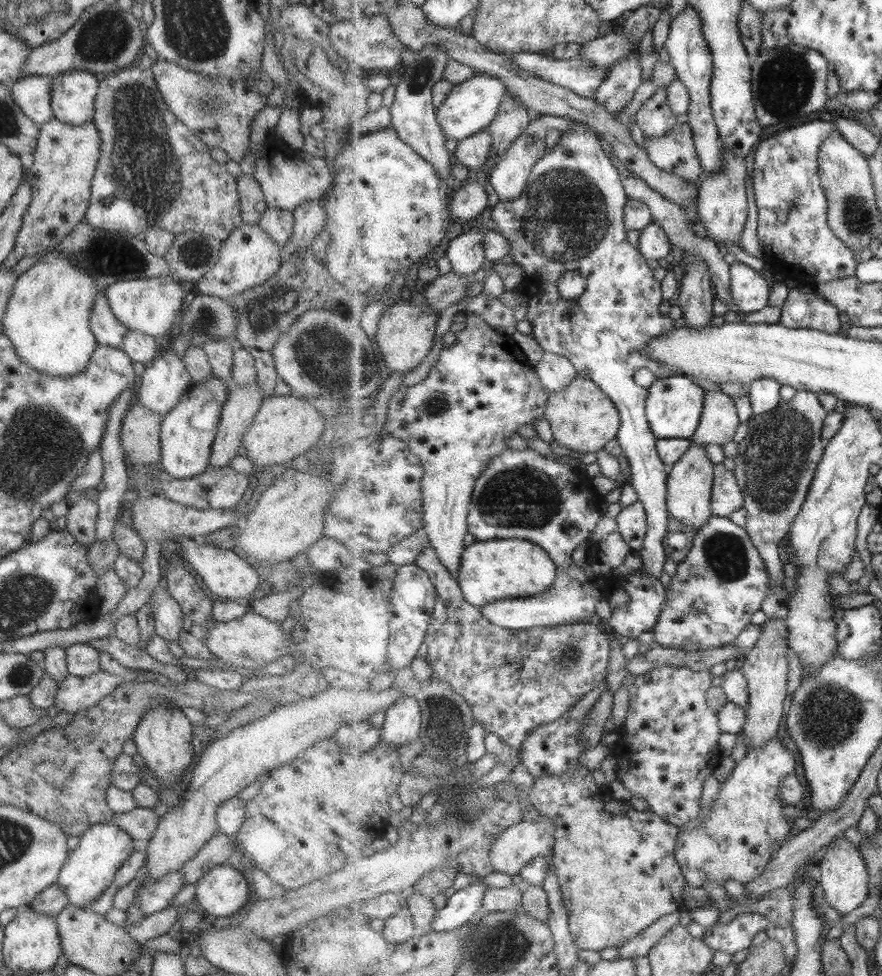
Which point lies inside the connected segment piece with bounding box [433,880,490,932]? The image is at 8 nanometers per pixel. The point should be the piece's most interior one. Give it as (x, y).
(464, 905)

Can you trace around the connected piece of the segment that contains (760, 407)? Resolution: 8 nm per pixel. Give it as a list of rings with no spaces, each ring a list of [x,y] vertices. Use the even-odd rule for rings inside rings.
[[[761,377],[751,382],[749,396],[753,407],[754,418],[761,418],[781,406],[781,383],[771,377]]]

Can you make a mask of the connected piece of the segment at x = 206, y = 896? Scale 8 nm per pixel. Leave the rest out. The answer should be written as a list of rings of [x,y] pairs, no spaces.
[[[229,863],[211,867],[199,879],[194,899],[198,910],[211,916],[229,916],[247,903],[249,888],[243,877],[243,869],[235,869]]]

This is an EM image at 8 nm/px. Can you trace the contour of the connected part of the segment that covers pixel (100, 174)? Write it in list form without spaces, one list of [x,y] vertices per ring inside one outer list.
[[[134,65],[99,79],[92,122],[101,142],[84,221],[95,228],[131,237],[142,237],[147,227],[155,225],[172,232],[173,236],[192,230],[203,236],[225,240],[242,223],[236,180],[228,174],[225,165],[211,158],[210,147],[197,140],[172,116],[155,87],[151,70],[142,70]]]

